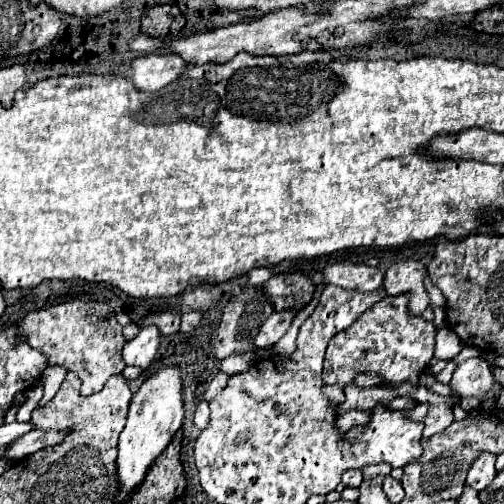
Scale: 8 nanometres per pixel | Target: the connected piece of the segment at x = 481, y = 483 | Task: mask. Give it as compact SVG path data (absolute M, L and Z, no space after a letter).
M482 453L482 457L478 457L470 471L468 471L468 479L466 479L466 485L476 489L476 491L482 491L486 489L492 479L496 477L496 469L494 469L494 463L496 463L496 457L490 457L490 453Z

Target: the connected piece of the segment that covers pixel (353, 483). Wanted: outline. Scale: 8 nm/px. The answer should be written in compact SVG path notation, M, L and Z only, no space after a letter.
M348 469L342 477L342 481L348 485L348 487L360 487L362 483L362 469Z

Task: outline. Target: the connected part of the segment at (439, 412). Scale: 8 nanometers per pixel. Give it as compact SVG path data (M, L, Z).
M432 405L426 413L426 427L424 427L424 437L430 437L434 433L440 433L442 429L446 429L450 423L454 421L454 415L452 415L452 407L450 405Z

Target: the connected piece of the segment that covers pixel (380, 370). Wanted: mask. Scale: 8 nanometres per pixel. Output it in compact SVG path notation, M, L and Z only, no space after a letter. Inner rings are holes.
M384 297L378 305L370 307L358 321L346 331L336 333L328 345L324 359L324 383L326 385L348 385L360 373L380 375L384 385L398 385L412 381L418 385L418 373L426 371L428 361L434 357L434 323L408 313L408 297Z

